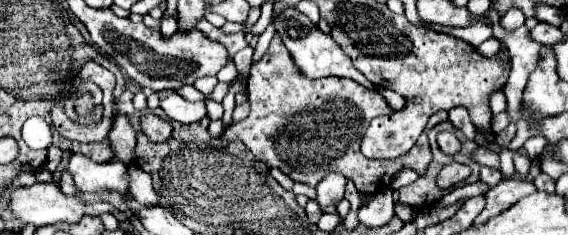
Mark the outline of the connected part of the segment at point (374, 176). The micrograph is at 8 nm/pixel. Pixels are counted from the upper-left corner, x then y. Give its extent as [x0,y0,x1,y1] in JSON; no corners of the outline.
[223,35,439,193]

